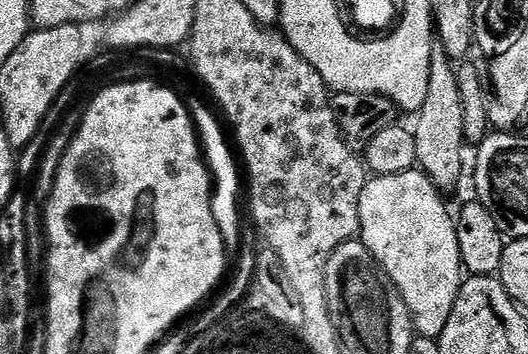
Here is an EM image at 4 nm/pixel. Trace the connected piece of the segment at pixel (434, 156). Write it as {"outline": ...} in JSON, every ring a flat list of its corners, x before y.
{"outline":[[440,43,432,47,432,63,428,71,428,96,424,107,416,114,418,122,412,125,416,139,417,168,430,178,440,191,454,189,462,181,462,148,468,142,464,135,464,103,460,99,460,83,455,62]]}

